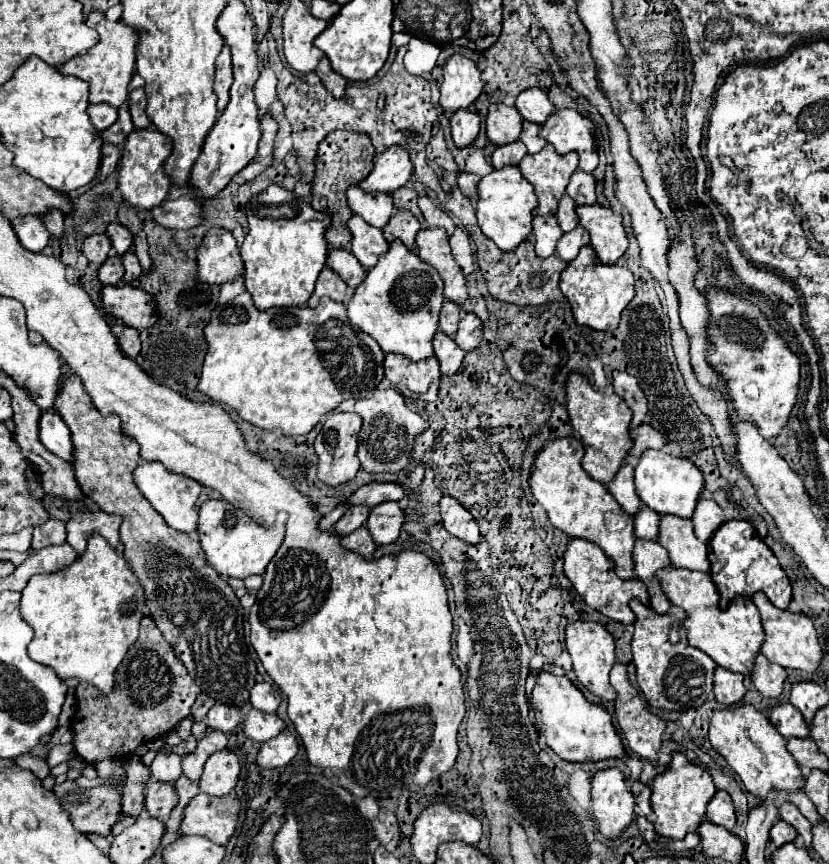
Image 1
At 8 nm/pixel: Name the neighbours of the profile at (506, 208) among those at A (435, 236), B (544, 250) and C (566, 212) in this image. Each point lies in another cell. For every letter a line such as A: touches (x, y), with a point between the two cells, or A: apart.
A: apart
B: touches (531, 224)
C: apart

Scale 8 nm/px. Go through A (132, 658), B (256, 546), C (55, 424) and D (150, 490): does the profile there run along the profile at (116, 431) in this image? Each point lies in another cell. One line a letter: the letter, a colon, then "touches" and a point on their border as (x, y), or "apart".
A: touches (174, 652)
B: touches (207, 562)
C: touches (70, 432)
D: touches (151, 504)

